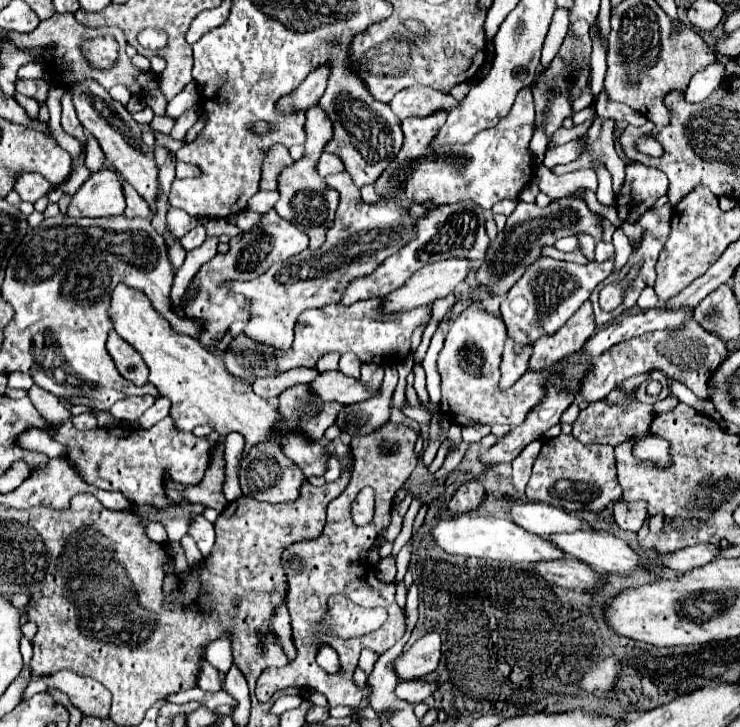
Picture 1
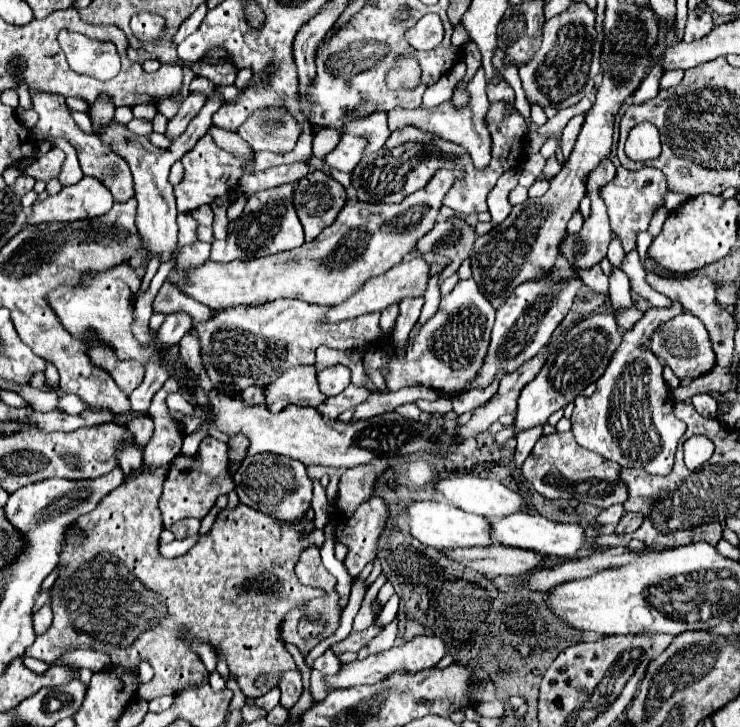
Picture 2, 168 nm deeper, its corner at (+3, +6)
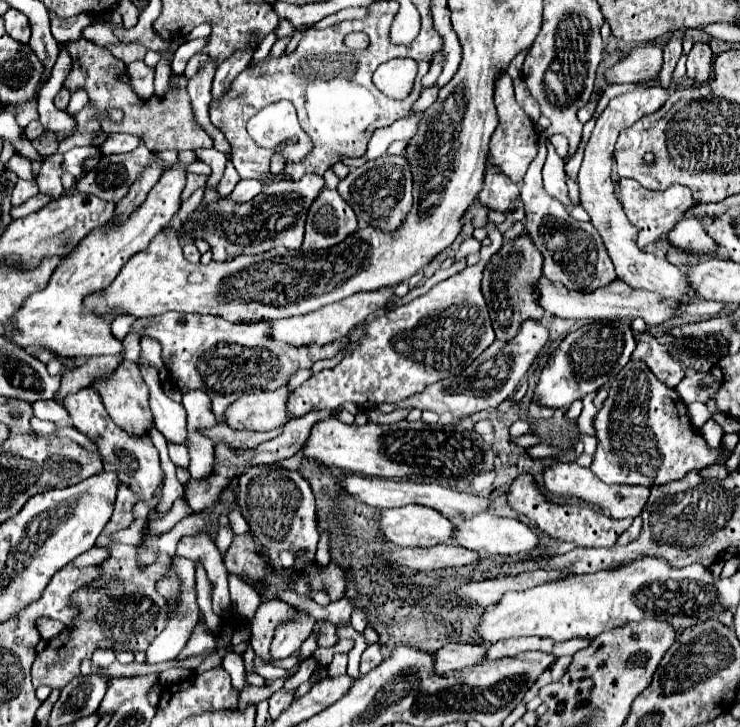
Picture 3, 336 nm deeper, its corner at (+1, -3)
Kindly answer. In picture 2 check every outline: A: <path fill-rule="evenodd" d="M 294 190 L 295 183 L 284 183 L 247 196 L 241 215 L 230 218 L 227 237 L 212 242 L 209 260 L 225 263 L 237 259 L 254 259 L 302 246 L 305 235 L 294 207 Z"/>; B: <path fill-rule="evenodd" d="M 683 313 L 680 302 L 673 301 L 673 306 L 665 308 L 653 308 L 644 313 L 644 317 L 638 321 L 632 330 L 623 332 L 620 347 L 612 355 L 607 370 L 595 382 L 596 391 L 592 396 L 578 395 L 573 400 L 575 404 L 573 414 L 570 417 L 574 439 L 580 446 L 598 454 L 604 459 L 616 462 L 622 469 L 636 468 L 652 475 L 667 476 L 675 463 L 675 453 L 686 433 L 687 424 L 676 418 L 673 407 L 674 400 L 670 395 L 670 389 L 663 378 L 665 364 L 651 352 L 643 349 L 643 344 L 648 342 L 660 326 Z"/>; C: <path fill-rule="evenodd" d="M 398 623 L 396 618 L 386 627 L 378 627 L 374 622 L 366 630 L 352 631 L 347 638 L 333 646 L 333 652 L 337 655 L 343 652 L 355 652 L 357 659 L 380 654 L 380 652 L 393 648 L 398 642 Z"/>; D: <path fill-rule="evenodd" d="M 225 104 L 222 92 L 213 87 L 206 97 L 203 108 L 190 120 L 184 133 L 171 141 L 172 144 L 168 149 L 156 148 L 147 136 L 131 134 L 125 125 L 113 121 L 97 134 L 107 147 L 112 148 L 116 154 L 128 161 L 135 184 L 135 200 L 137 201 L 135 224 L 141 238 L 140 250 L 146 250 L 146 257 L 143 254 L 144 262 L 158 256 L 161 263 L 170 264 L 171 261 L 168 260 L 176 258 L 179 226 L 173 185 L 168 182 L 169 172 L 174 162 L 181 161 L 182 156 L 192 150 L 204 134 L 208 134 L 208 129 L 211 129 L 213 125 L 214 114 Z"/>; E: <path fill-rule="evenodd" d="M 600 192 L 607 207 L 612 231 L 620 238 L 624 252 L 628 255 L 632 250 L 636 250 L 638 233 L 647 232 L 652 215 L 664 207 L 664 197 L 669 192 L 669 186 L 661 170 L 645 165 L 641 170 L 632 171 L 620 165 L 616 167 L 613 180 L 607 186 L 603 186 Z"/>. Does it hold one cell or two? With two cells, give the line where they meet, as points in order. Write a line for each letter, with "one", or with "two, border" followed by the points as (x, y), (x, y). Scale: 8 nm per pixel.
A: one
B: one
C: two, border (382, 627), (370, 640), (357, 653)
D: one
E: one

